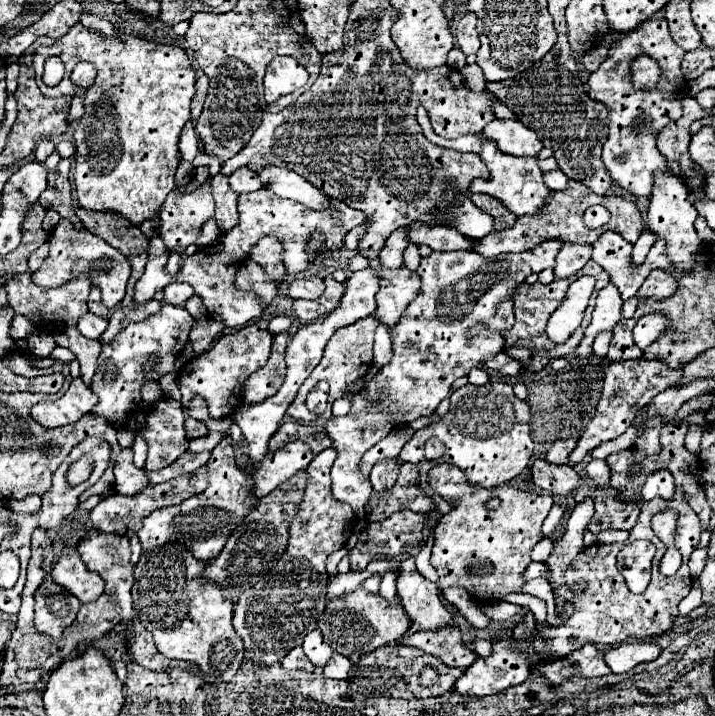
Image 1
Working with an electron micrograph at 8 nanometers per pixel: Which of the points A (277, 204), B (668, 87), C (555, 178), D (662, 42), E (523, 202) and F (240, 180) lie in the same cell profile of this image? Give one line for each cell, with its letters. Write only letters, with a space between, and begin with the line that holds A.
A
B D
C
E
F

